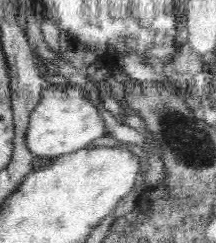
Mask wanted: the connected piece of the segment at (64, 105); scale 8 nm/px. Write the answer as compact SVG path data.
M49 84L45 87L41 105L35 107L30 114L24 141L26 141L28 149L35 156L55 158L91 146L93 140L104 136L104 134L106 134L104 120L100 117L100 112L98 112L96 106L86 97L86 91L84 89L79 85L69 85L63 88L62 85Z

